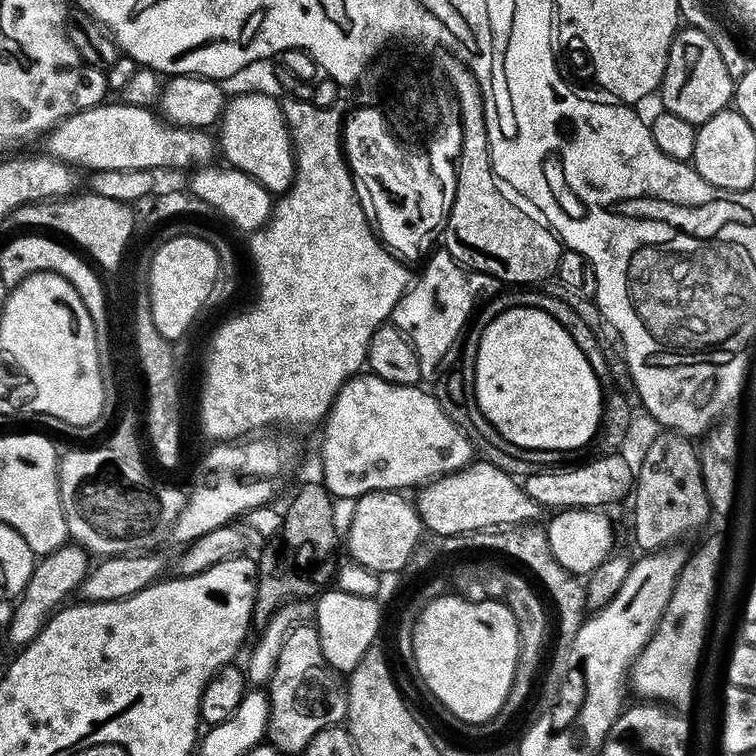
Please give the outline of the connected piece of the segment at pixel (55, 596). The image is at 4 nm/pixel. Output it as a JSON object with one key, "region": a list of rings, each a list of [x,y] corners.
{"region":[[[67,544],[54,554],[43,557],[36,565],[36,570],[27,588],[17,601],[17,606],[10,622],[10,640],[18,648],[31,644],[40,636],[51,616],[67,601],[71,593],[77,593],[90,574],[89,553],[77,544]]]}

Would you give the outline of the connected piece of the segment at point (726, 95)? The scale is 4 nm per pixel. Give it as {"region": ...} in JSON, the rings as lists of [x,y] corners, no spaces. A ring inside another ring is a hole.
{"region":[[[693,27],[684,30],[671,37],[658,81],[658,97],[664,103],[663,111],[699,126],[729,107],[734,96],[734,76],[723,64],[719,48],[710,37]]]}

